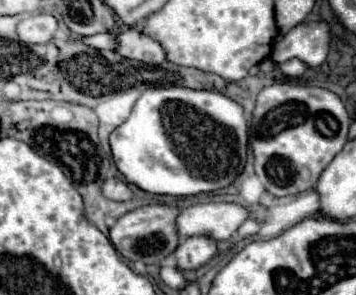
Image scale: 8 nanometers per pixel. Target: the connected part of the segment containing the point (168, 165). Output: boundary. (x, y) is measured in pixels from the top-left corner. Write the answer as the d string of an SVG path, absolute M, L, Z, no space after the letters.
M148 87L130 117L110 133L110 149L124 179L156 195L198 195L232 185L244 171L248 123L234 99L214 89Z

